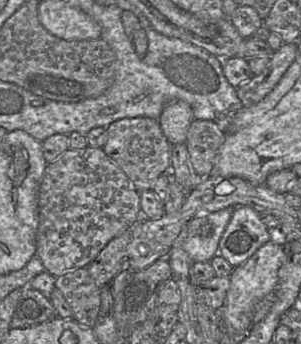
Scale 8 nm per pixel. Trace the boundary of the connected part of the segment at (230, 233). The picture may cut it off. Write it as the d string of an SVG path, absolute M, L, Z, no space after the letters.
M249 206L236 207L220 238L219 255L225 258L233 267L238 267L270 240L268 227L260 220L258 212Z

